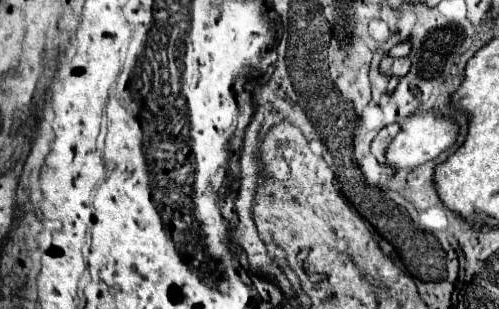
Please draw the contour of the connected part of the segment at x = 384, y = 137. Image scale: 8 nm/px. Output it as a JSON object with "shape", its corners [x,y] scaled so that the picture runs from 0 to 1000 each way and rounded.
{"shape":[[[782,401],[782,408],[770,408],[762,427],[758,427],[758,440],[745,453],[745,498],[758,511],[758,524],[766,524],[766,472],[778,472],[782,460],[786,460],[786,447],[790,447],[790,401]]]}

